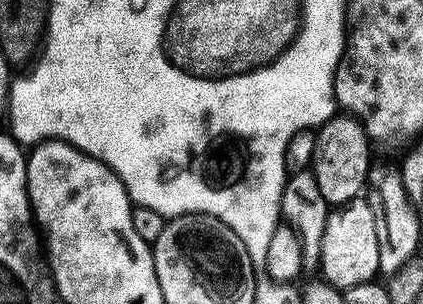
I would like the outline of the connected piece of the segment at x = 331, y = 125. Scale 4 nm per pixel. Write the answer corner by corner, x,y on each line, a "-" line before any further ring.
335,114
316,132
316,150
312,171
316,178
316,186
320,194
324,194
327,205
341,206
359,199
362,187
367,187
371,175
370,150
371,143
362,125
346,114

